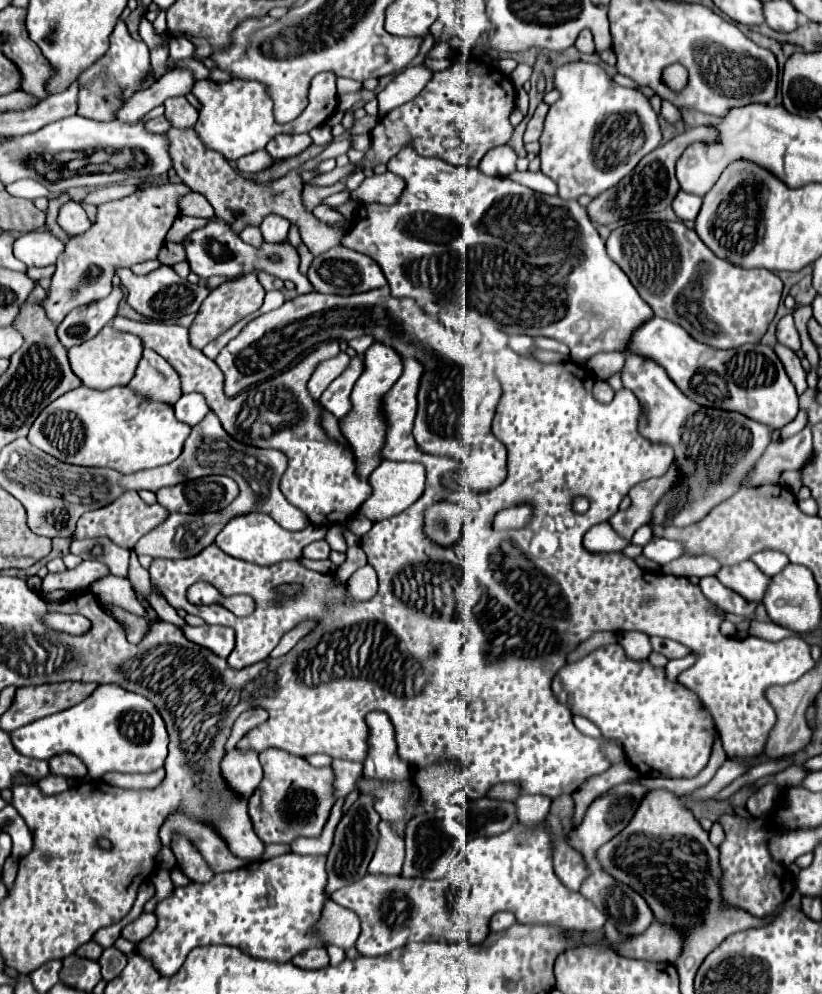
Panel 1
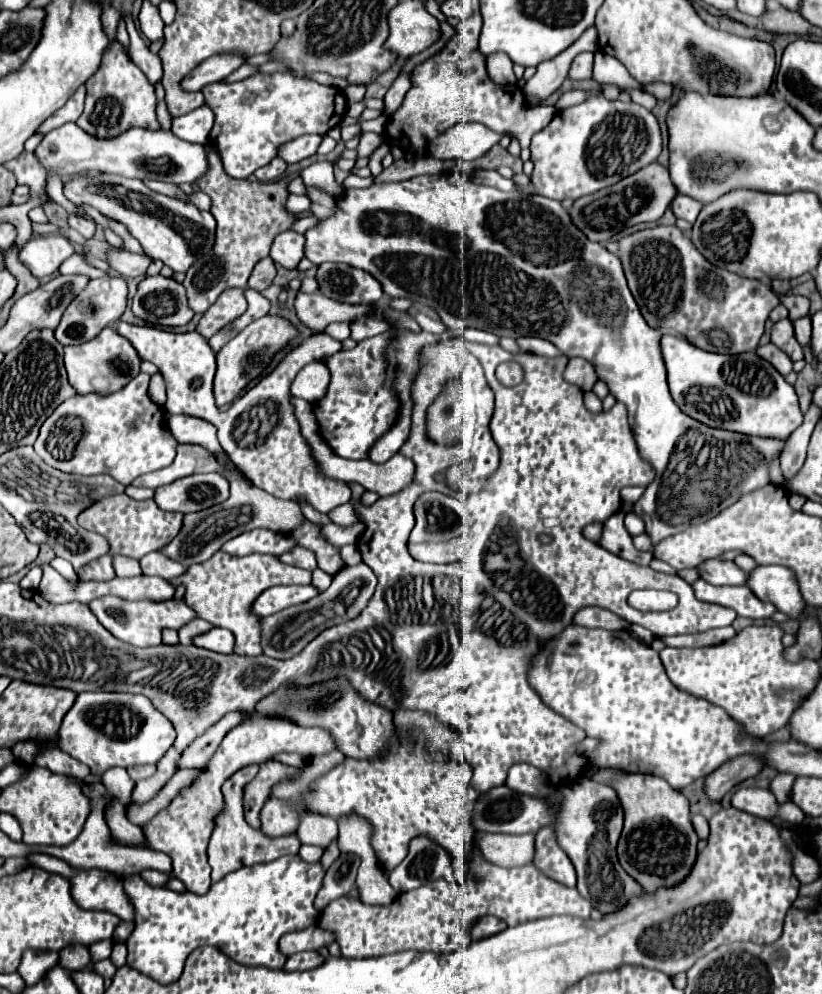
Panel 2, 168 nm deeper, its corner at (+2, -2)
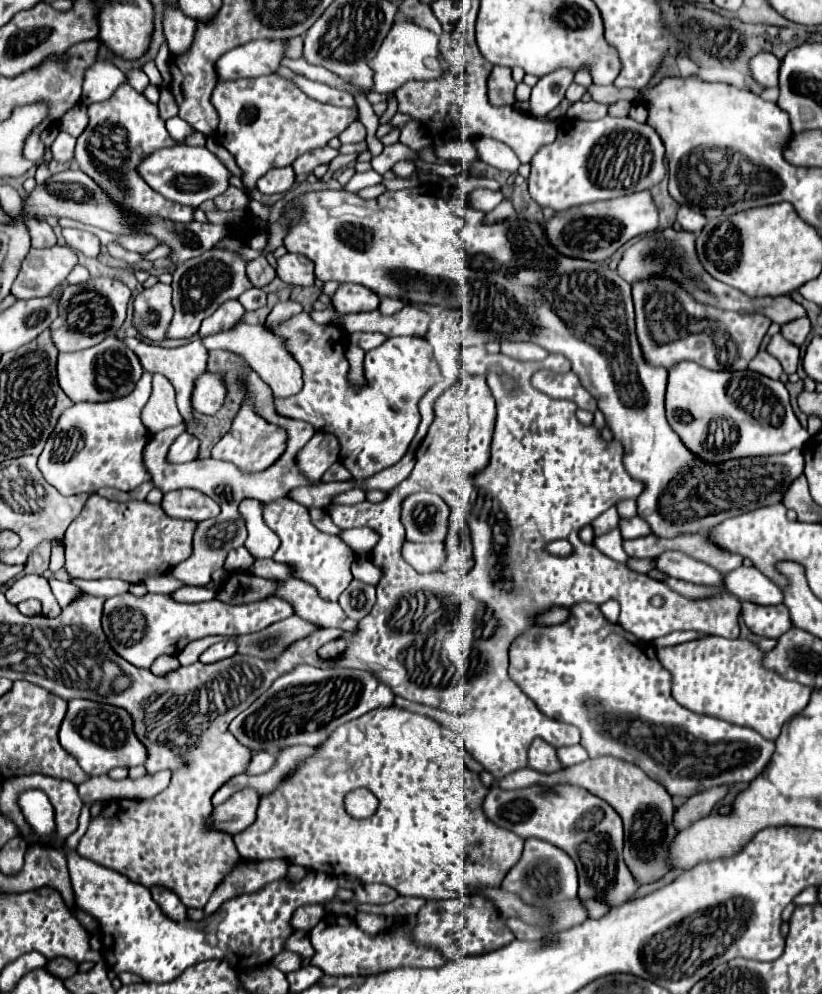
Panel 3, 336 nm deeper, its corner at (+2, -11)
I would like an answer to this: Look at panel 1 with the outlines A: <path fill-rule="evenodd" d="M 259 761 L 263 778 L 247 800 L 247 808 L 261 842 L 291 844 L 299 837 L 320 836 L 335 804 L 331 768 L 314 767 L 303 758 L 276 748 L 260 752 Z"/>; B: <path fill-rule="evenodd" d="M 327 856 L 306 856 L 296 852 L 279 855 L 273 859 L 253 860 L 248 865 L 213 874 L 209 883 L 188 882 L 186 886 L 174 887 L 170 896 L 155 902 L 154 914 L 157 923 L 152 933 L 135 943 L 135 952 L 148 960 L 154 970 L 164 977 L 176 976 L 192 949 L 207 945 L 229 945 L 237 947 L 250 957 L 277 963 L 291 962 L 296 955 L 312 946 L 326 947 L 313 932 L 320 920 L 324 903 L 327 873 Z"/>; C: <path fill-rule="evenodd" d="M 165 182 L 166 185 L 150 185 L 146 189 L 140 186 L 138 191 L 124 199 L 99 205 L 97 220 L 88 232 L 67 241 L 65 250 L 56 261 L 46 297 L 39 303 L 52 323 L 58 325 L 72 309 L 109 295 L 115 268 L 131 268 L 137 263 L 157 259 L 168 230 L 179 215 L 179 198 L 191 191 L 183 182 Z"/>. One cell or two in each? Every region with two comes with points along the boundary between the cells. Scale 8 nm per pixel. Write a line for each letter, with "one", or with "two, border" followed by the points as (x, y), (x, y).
A: one
B: one
C: one

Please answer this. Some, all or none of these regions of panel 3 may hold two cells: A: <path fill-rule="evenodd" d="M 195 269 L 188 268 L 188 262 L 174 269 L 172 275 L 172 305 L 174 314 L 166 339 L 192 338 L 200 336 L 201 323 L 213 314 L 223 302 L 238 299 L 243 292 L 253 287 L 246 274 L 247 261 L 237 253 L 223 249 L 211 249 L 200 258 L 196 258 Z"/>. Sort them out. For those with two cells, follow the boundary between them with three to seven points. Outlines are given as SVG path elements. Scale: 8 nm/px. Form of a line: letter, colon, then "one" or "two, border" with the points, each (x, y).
A: one

